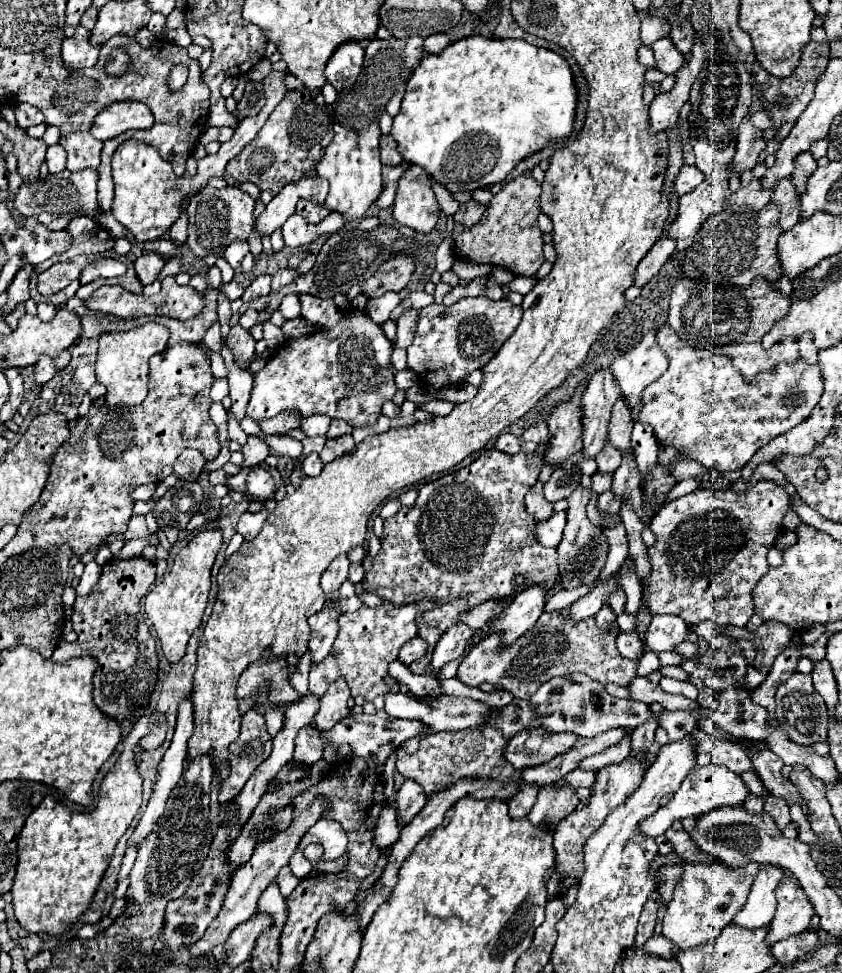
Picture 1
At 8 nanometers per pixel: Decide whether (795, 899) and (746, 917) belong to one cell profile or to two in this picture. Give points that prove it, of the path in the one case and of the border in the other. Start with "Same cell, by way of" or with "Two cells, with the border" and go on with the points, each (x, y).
Two cells, with the border (768, 927), (775, 917), (777, 907), (774, 891), (780, 884), (785, 872)

